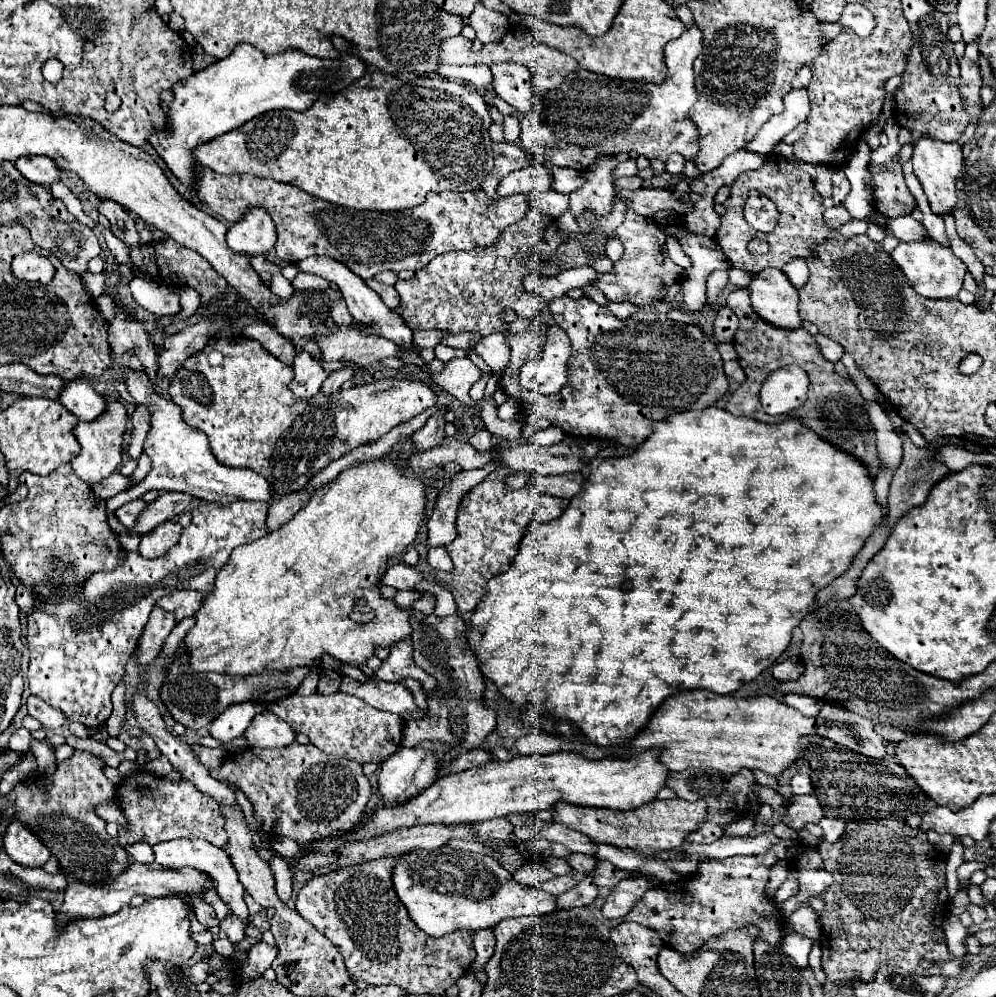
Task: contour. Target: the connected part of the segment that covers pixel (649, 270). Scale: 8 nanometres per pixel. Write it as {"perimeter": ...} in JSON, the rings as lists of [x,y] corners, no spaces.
{"perimeter":[[[632,209],[626,211],[624,223],[616,229],[616,237],[620,237],[624,245],[624,257],[614,263],[614,271],[606,275],[598,275],[596,287],[610,299],[610,301],[630,301],[634,305],[652,305],[656,297],[666,295],[668,287],[680,279],[680,267],[668,259],[664,251],[666,235],[654,219],[640,217]]]}

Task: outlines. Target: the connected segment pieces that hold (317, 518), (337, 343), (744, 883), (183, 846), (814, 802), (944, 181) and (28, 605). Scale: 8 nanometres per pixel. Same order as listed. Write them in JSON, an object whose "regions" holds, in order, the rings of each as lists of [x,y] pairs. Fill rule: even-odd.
{"regions":[[[[386,453],[380,459],[372,459],[372,461],[360,461],[354,463],[352,467],[346,467],[336,479],[332,479],[330,483],[322,485],[308,501],[306,507],[302,507],[288,523],[284,523],[278,531],[272,531],[268,535],[264,535],[258,541],[246,543],[236,547],[236,551],[232,551],[230,555],[230,563],[218,573],[216,577],[216,587],[214,591],[204,599],[200,611],[196,613],[196,625],[186,633],[184,639],[184,647],[190,651],[190,665],[196,671],[208,673],[208,671],[216,671],[216,673],[228,673],[228,675],[238,675],[238,677],[246,677],[246,675],[256,675],[262,673],[266,669],[278,669],[278,671],[286,671],[290,667],[306,667],[312,659],[320,659],[322,653],[330,653],[336,661],[340,663],[348,663],[348,665],[360,665],[364,663],[368,657],[374,655],[374,647],[390,647],[402,639],[408,639],[412,633],[410,621],[408,621],[408,613],[398,609],[398,605],[390,599],[384,599],[380,595],[380,589],[374,587],[374,583],[378,583],[388,567],[388,559],[392,559],[394,555],[402,553],[414,539],[416,533],[422,525],[424,519],[424,509],[426,509],[426,499],[428,497],[428,485],[420,479],[420,477],[410,477],[406,473],[406,469],[400,467],[400,457],[396,453]],[[356,599],[366,599],[370,601],[372,611],[376,613],[376,617],[370,623],[358,625],[354,623],[348,615],[354,609],[354,601]]],[[[338,297],[338,299],[331,302],[330,313],[336,325],[338,325],[338,331],[330,333],[330,335],[316,335],[316,345],[320,347],[320,353],[322,353],[324,361],[352,361],[352,363],[356,363],[360,367],[368,367],[368,365],[372,365],[376,361],[386,359],[386,357],[396,357],[398,345],[392,343],[390,339],[384,339],[384,337],[378,337],[378,335],[364,337],[360,331],[352,329],[354,319],[348,313],[346,303],[344,303],[342,297]]],[[[772,851],[750,857],[736,855],[722,861],[706,859],[700,863],[694,875],[648,889],[624,919],[656,931],[666,947],[672,947],[684,955],[700,949],[710,937],[746,925],[760,929],[758,939],[780,947],[786,919],[776,903],[766,897],[770,867],[776,863],[778,857]]],[[[172,839],[172,841],[164,841],[164,843],[156,843],[152,849],[154,849],[154,855],[156,855],[156,863],[162,865],[162,867],[168,867],[168,869],[194,867],[194,869],[200,869],[200,871],[208,873],[216,881],[218,895],[230,907],[230,911],[236,917],[246,917],[248,907],[246,907],[246,903],[242,899],[244,887],[238,881],[238,871],[234,869],[234,865],[232,865],[232,861],[230,861],[230,857],[228,857],[228,853],[224,849],[208,843],[206,839]]],[[[796,795],[782,813],[782,823],[794,831],[800,831],[806,823],[818,823],[822,817],[822,807],[814,795]]],[[[924,137],[914,145],[912,163],[914,163],[914,173],[916,173],[918,181],[922,183],[922,189],[928,197],[932,213],[954,215],[954,209],[956,209],[956,203],[958,203],[956,177],[962,169],[962,149],[960,149],[960,145],[958,143],[942,143],[942,141],[934,141],[930,137]]],[[[10,569],[10,577],[12,577],[12,585],[16,587],[16,603],[18,603],[18,607],[20,607],[24,613],[30,613],[30,611],[34,609],[34,601],[32,601],[32,597],[28,597],[28,595],[24,593],[26,587],[22,587],[20,579],[14,577],[14,571],[12,571],[12,569]]]]}

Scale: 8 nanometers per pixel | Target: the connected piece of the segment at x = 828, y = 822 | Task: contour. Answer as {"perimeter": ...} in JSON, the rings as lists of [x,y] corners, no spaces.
{"perimeter":[[[824,817],[818,825],[824,829],[824,839],[826,839],[826,841],[830,841],[830,843],[836,843],[836,841],[842,837],[842,833],[844,833],[846,821]]]}

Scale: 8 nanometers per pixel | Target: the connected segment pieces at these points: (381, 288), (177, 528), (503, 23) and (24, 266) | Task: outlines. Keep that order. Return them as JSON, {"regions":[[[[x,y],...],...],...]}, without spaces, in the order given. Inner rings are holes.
{"regions":[[[[368,279],[366,285],[368,285],[372,291],[376,291],[376,293],[382,297],[382,301],[384,301],[390,309],[400,307],[400,295],[396,293],[394,287],[390,287],[390,285],[382,285],[382,283],[378,283],[376,279]]],[[[166,521],[166,523],[158,525],[154,531],[146,533],[146,535],[140,539],[138,553],[140,553],[142,557],[146,557],[146,559],[158,559],[158,557],[162,557],[172,545],[178,543],[180,533],[182,533],[182,525],[180,525],[180,523]]],[[[482,3],[476,5],[476,9],[468,17],[468,23],[474,27],[478,41],[482,41],[484,45],[502,39],[510,27],[506,15],[500,11],[486,9]]],[[[22,253],[18,255],[18,269],[14,273],[22,281],[48,285],[54,277],[54,267],[48,261],[48,257],[42,257],[38,253]]]]}

